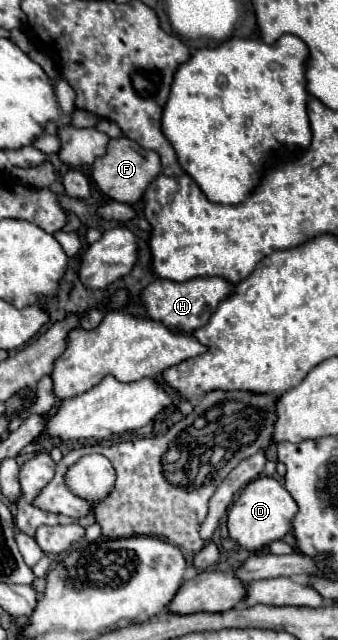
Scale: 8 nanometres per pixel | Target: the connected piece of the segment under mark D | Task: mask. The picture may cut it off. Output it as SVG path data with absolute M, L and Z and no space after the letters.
M261 476L245 486L245 490L239 494L239 498L229 508L227 516L227 530L229 536L245 550L257 552L269 542L283 540L287 532L291 530L293 516L297 514L297 504L289 496L289 492L271 476Z

